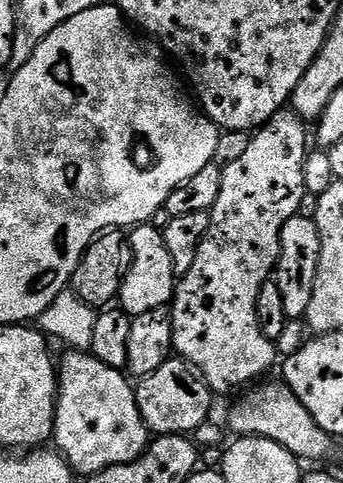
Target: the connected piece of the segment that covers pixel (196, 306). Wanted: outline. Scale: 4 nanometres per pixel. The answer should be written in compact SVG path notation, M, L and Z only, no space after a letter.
M281 110L274 113L249 140L252 141L241 150L240 156L223 165L222 194L218 194L218 202L212 207L210 230L202 246L198 246L194 266L190 266L185 276L179 277L176 295L170 305L175 355L188 361L216 394L239 393L243 384L259 381L263 377L260 375L270 371L276 360L277 345L262 334L256 303L260 287L276 271L282 226L301 211L300 203L306 197L304 162L310 151L310 128L306 121L295 110Z

